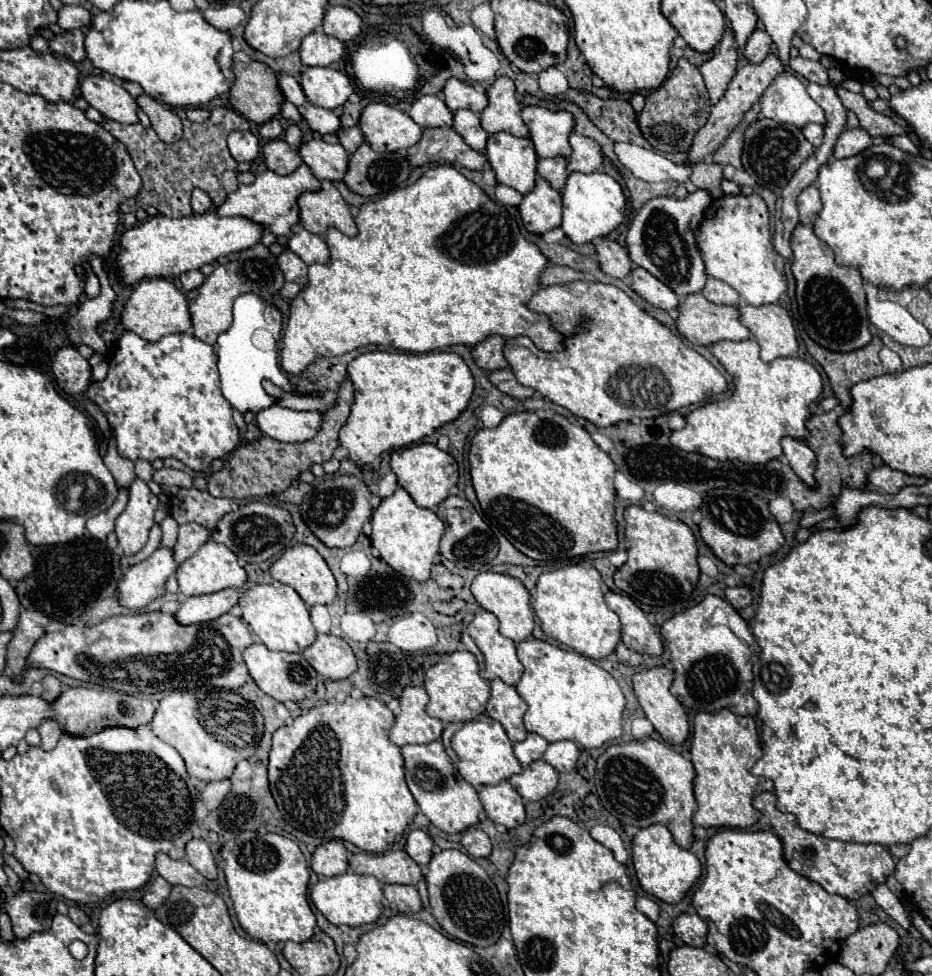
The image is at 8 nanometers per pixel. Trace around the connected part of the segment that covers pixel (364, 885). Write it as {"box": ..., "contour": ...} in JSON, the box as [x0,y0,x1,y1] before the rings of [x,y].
{"box":[311,872,383,928],"contour":[[[345,872],[341,876],[323,878],[311,888],[311,900],[315,908],[335,926],[347,924],[351,928],[377,922],[381,916],[383,904],[383,890],[381,882],[375,876],[359,876],[353,872]]]}

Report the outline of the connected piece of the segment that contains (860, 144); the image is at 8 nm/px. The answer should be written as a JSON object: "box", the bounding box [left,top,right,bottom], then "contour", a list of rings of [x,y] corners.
{"box":[833,128,873,158],"contour":[[[847,128],[837,138],[833,156],[835,158],[849,158],[849,156],[855,156],[857,152],[869,148],[871,144],[873,144],[873,140],[871,140],[867,130],[863,130],[863,128],[853,128],[853,130]]]}

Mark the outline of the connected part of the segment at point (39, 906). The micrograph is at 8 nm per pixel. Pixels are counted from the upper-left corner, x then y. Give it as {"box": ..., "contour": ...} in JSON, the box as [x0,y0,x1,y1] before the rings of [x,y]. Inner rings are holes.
{"box":[5,892,55,940],"contour":[[[17,892],[7,898],[5,910],[13,924],[13,934],[19,940],[35,932],[45,932],[55,916],[55,902],[47,892]]]}

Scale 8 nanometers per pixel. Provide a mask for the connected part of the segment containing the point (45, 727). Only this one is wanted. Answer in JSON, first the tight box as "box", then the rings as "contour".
{"box":[39,720,63,750],"contour":[[[43,720],[39,724],[39,734],[41,734],[43,750],[53,750],[57,746],[57,740],[63,734],[63,730],[61,730],[61,724],[57,724],[57,720]]]}

